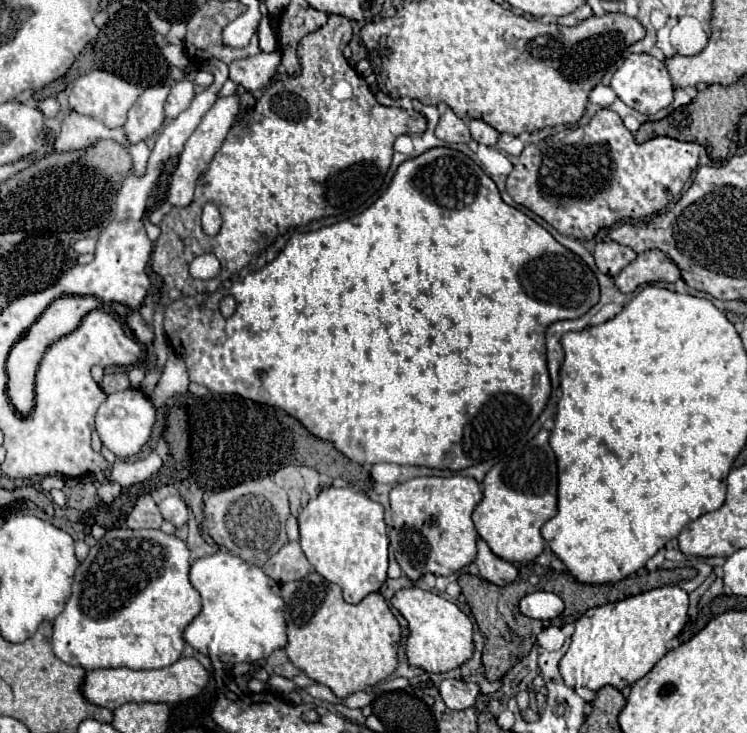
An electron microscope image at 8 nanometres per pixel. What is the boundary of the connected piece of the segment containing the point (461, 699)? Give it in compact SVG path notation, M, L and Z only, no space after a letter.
M443 680L439 684L439 692L447 708L451 710L465 710L471 708L479 696L479 686L473 682L463 680Z

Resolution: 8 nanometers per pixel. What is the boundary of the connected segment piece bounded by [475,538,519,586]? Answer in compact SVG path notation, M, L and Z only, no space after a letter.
M481 538L477 542L477 558L475 558L475 564L479 568L479 576L485 578L491 584L497 584L497 586L511 584L517 578L517 574L519 574L519 570L511 562L495 556L491 552L491 548L487 546L487 542L481 540Z

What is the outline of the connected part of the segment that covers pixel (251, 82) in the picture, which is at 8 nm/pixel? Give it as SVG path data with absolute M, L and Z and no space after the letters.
M259 52L257 56L235 60L229 64L229 78L235 84L241 84L249 92L261 91L266 88L281 62L281 54L277 52Z

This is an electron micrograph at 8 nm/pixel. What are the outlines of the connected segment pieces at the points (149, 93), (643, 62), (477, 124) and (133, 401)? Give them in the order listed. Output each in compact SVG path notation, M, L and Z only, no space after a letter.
M163 84L163 86L145 88L145 92L137 98L137 102L129 110L129 118L123 126L123 130L127 132L127 138L131 142L147 140L155 134L157 128L161 128L161 124L165 120L163 106L165 106L167 94L169 94L169 84Z
M629 54L623 66L613 74L611 88L615 94L631 108L635 108L641 114L655 114L663 108L667 108L673 102L673 82L665 68L665 62L649 56L649 54Z
M471 120L469 124L469 130L471 130L471 138L479 144L485 144L485 146L495 146L497 144L497 138L499 138L499 132L485 124L483 120Z
M127 388L115 394L109 394L107 400L99 406L97 412L97 434L105 448L109 448L117 458L129 458L139 454L139 450L151 438L151 430L155 424L155 406L139 388Z

